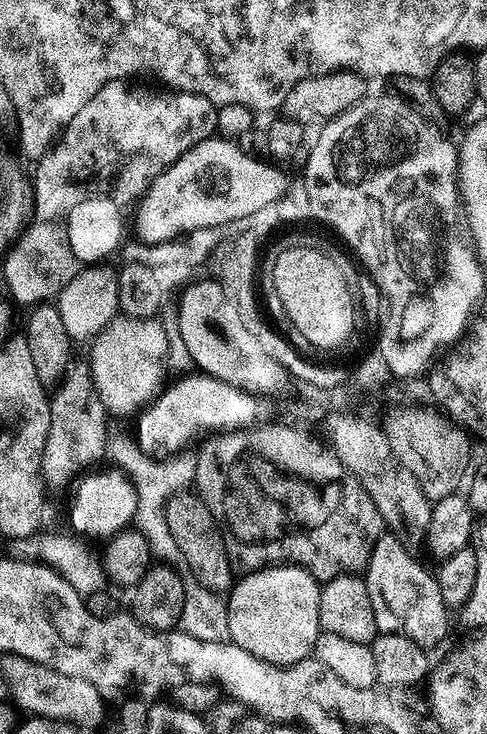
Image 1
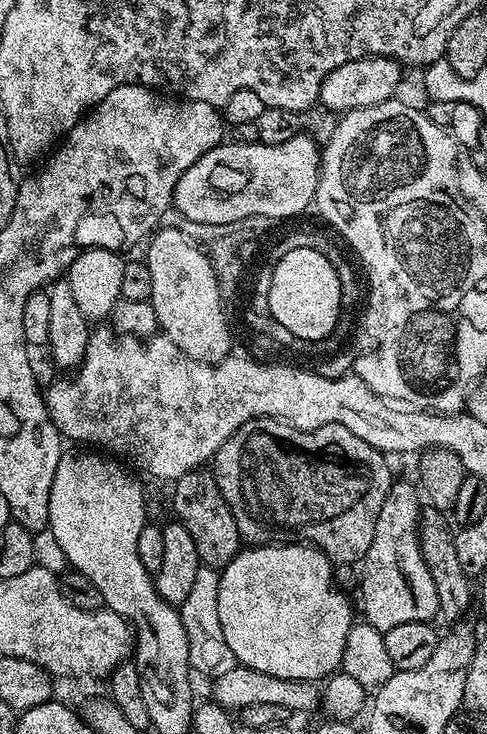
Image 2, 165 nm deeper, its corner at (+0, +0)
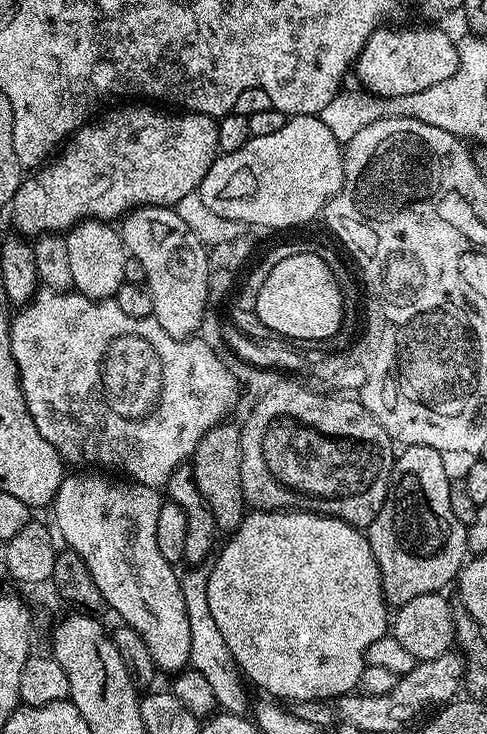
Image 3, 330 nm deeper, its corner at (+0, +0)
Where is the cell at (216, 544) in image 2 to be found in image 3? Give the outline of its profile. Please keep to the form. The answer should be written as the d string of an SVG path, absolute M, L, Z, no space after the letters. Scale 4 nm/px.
M221 422L206 432L190 457L192 477L214 514L214 522L221 533L231 534L244 521L246 505L242 494L242 438L241 425Z

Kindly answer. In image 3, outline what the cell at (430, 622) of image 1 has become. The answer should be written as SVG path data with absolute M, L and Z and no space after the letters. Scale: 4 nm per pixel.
M417 444L407 445L401 452L404 453L395 457L392 466L386 502L382 502L378 518L374 518L374 522L366 530L370 550L378 562L384 581L384 595L392 606L410 602L410 598L418 598L422 594L443 593L444 587L459 577L469 555L468 529L465 524L458 522L458 518L454 518L454 510L450 510L453 477L448 476L448 468L444 465L445 457L430 446Z

